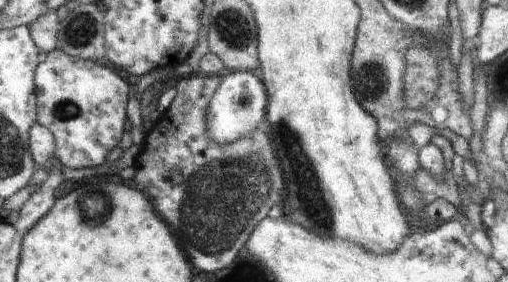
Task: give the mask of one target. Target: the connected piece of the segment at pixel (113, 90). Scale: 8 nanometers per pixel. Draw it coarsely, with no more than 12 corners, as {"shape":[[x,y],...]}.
{"shape":[[53,49],[36,123],[71,169],[118,145],[136,88],[107,62]]}

